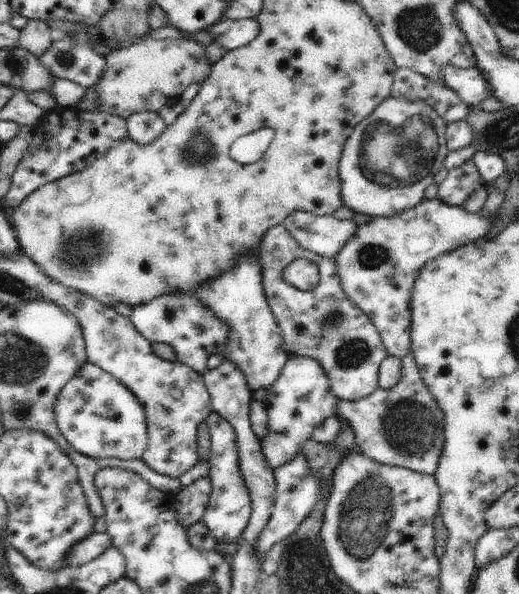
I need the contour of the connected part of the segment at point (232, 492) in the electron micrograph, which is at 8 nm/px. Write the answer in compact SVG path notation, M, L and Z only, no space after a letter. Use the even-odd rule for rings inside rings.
M213 411L205 423L208 425L211 438L209 459L211 469L208 477L212 483L212 492L202 520L218 542L230 542L239 539L245 531L252 514L252 501L238 465L238 439L233 426L219 413Z

